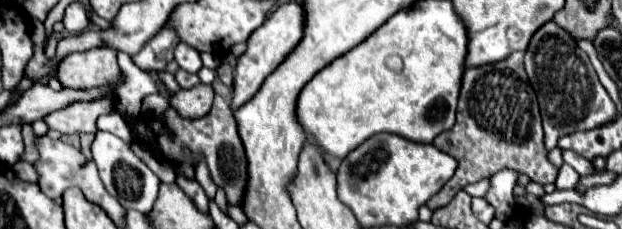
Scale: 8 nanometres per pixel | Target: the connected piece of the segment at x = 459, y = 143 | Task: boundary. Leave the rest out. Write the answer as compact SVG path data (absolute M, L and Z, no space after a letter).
M512 52L502 62L466 68L460 88L456 124L450 132L442 132L434 138L434 146L458 160L458 170L452 180L426 202L430 210L446 206L454 194L460 192L460 188L480 182L482 178L490 178L502 168L526 174L538 184L556 180L558 168L548 160L536 94L524 72L522 58L524 52Z

